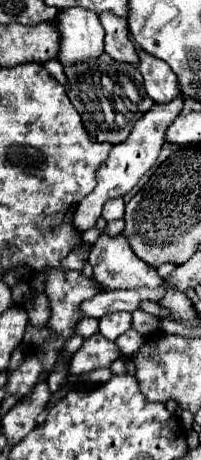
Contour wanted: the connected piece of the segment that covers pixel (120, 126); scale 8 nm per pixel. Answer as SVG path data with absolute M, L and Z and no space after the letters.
M102 53L94 61L88 59L84 63L64 67L64 75L68 79L66 95L80 113L84 127L96 141L112 141L114 145L122 143L130 135L140 115L154 105L150 95L144 91L144 83L140 83L138 65L114 61L108 53Z

